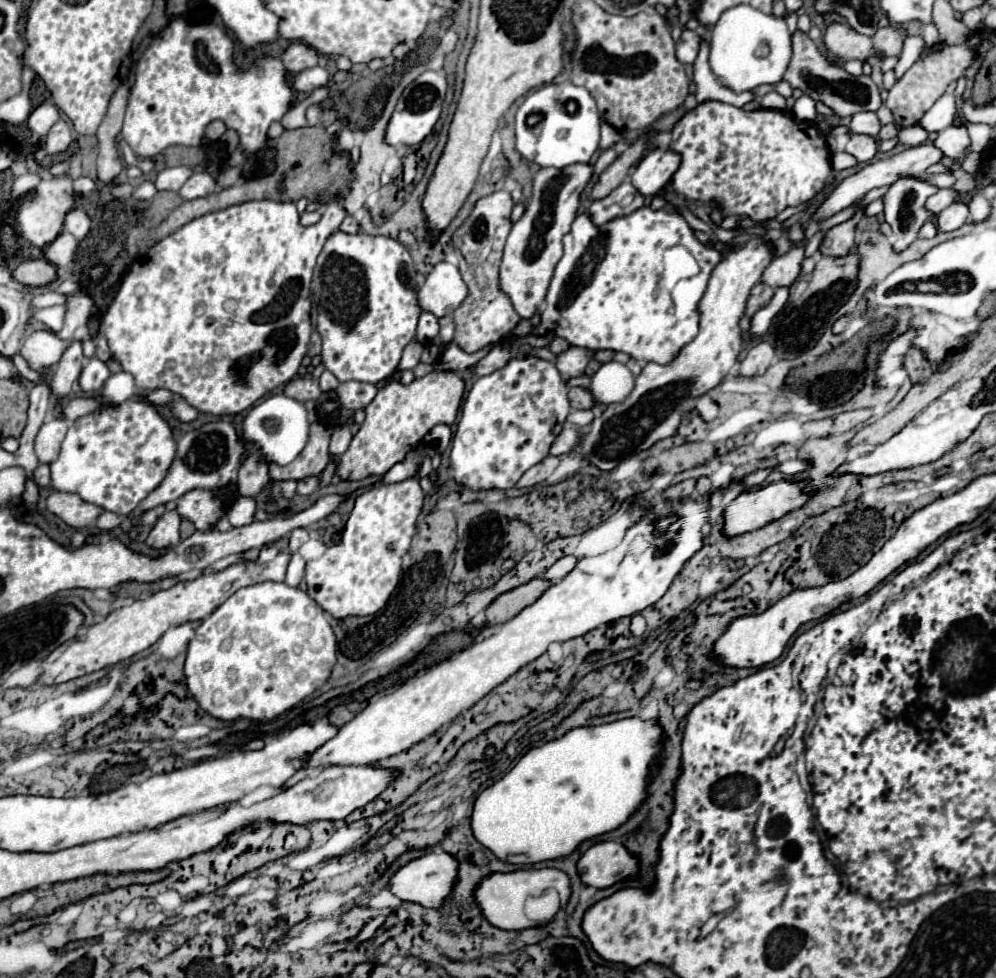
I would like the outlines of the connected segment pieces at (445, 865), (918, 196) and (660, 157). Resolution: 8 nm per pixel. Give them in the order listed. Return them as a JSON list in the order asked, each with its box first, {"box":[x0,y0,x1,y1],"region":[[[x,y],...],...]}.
[{"box":[389,850,455,908],"region":[[[443,850],[427,852],[421,858],[415,858],[401,866],[391,878],[389,878],[389,892],[405,902],[417,902],[425,908],[439,908],[443,904],[443,896],[451,892],[451,884],[455,884],[455,858]]]},{"box":[883,176,937,250],"region":[[[907,176],[893,182],[889,192],[883,196],[885,200],[883,212],[885,220],[893,228],[895,250],[905,250],[917,238],[917,230],[921,228],[921,224],[933,218],[927,216],[927,212],[923,212],[923,204],[927,196],[931,196],[931,192],[937,192],[937,188]]]},{"box":[631,148,681,196],"region":[[[655,148],[635,168],[631,180],[643,196],[655,196],[667,186],[681,166],[681,156],[671,148]]]}]

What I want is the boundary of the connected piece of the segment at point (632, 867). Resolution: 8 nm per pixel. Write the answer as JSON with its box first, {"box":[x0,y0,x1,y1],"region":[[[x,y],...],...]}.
{"box":[577,842,637,888],"region":[[[599,842],[591,846],[577,862],[581,882],[593,888],[607,888],[621,878],[635,876],[637,870],[637,860],[621,842]]]}

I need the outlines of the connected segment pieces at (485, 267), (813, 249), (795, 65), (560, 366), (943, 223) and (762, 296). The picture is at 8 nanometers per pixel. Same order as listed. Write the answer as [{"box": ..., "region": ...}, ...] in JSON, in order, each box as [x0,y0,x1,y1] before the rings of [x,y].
[{"box":[453,190,519,354],"region":[[[505,190],[493,192],[475,204],[471,216],[453,236],[455,250],[461,252],[459,270],[461,270],[463,280],[469,286],[469,296],[461,304],[463,312],[459,312],[459,316],[463,316],[463,320],[459,320],[459,324],[463,324],[463,350],[469,354],[483,350],[489,344],[499,342],[503,334],[511,332],[519,324],[519,316],[515,316],[511,302],[507,300],[507,296],[503,296],[499,288],[501,254],[503,254],[503,246],[513,224],[511,210],[513,210],[511,194]]]},{"box":[805,230,825,256],"region":[[[817,230],[815,232],[815,236],[805,244],[805,256],[815,256],[817,254],[817,250],[819,250],[819,246],[823,242],[823,236],[825,236],[823,230]]]},{"box":[783,32,883,116],"region":[[[795,32],[795,36],[793,36],[793,58],[791,58],[791,62],[783,74],[783,80],[789,82],[793,88],[803,90],[803,94],[811,96],[813,100],[823,102],[837,116],[853,116],[853,114],[863,112],[863,110],[875,112],[883,104],[879,88],[875,86],[875,82],[869,76],[859,76],[859,78],[849,76],[843,70],[843,66],[831,64],[817,50],[817,44],[807,34],[801,34],[801,32]]]},{"box":[555,346,595,382],"region":[[[571,346],[571,348],[567,348],[565,352],[557,354],[555,366],[557,366],[557,370],[561,372],[563,382],[569,382],[571,378],[581,376],[583,370],[585,370],[585,366],[587,366],[593,358],[595,358],[595,352],[593,352],[593,350]]]},{"box":[937,202,969,232],"region":[[[953,202],[943,212],[937,214],[937,230],[941,230],[941,232],[957,230],[967,222],[967,216],[969,216],[967,206],[961,202]]]},{"box":[747,284,773,316],"region":[[[757,284],[751,290],[751,300],[747,302],[747,316],[753,316],[761,306],[765,306],[773,298],[773,288],[767,284]]]}]

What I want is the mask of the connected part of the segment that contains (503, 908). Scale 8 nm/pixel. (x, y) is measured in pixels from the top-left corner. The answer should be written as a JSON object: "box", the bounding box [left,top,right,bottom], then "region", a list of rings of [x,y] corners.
{"box":[473,868,571,930],"region":[[[541,868],[541,870],[515,870],[515,872],[493,872],[489,876],[485,876],[473,896],[475,896],[475,902],[479,904],[483,916],[487,918],[487,922],[495,928],[501,928],[501,930],[525,930],[525,928],[531,928],[529,926],[529,918],[525,916],[523,912],[523,904],[525,904],[525,898],[535,894],[539,896],[545,888],[555,888],[559,892],[559,898],[561,898],[561,906],[567,904],[569,900],[569,894],[571,894],[571,886],[569,886],[569,878],[563,870],[557,870],[557,868]]]}

